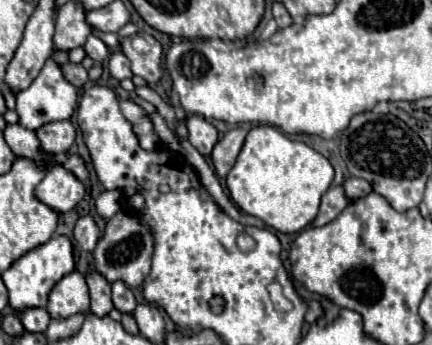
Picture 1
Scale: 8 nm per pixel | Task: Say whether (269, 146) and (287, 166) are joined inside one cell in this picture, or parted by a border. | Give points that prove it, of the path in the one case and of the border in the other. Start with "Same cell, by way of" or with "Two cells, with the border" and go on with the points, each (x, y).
Same cell, by way of (280, 155)

